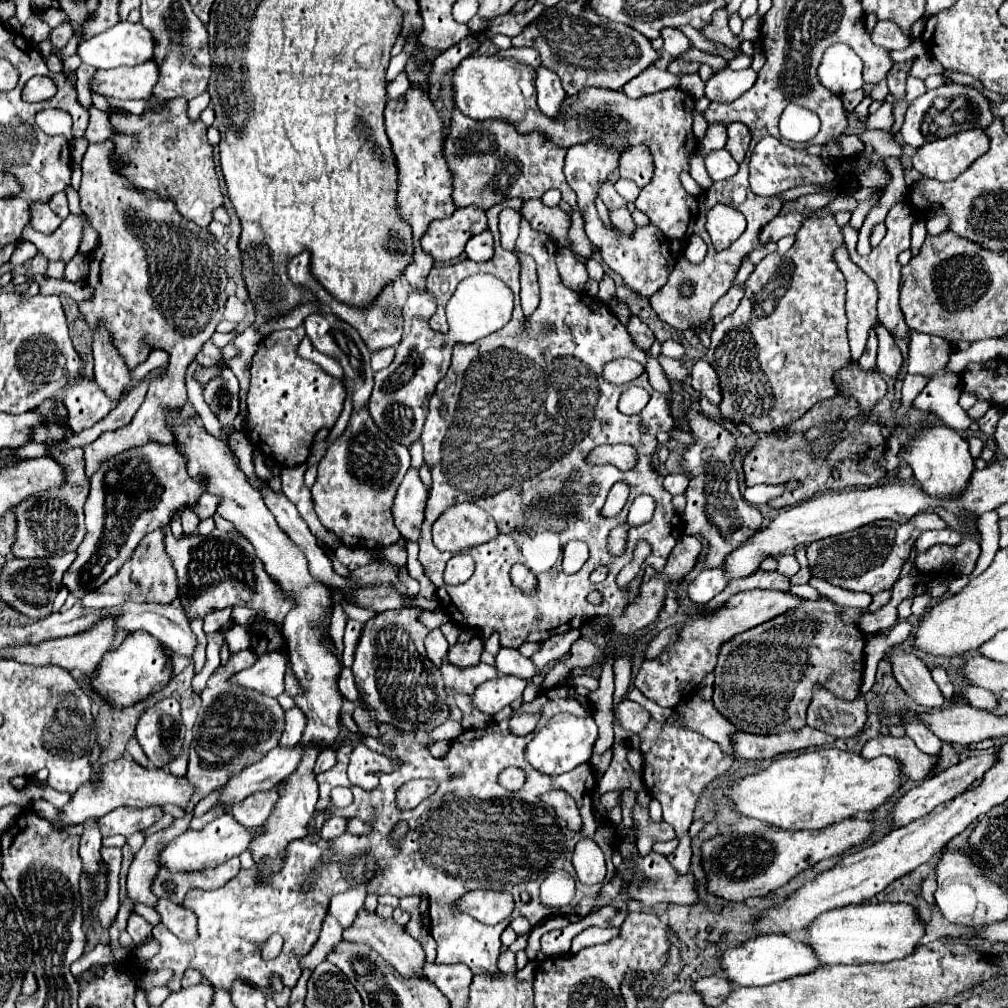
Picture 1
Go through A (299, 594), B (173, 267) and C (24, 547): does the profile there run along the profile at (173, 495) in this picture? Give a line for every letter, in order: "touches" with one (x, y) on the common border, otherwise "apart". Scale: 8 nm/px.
A: touches (186, 468)
B: touches (129, 449)
C: touches (83, 516)

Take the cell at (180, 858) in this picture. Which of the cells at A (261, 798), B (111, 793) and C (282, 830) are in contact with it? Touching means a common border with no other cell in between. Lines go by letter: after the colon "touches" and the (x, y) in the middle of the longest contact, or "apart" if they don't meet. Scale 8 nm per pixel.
A: touches (242, 823)
B: apart
C: touches (258, 835)

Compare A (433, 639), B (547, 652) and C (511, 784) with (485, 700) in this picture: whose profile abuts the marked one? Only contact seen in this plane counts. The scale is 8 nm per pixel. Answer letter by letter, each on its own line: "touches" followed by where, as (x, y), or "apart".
A: apart
B: apart
C: apart

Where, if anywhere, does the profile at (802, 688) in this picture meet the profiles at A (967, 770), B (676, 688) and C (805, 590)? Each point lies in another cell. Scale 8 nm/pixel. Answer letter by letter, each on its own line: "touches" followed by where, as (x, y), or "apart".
A: apart
B: touches (749, 629)
C: touches (813, 599)

